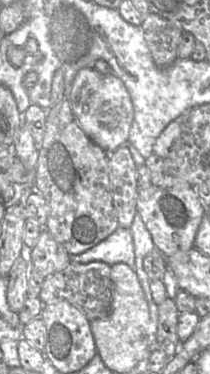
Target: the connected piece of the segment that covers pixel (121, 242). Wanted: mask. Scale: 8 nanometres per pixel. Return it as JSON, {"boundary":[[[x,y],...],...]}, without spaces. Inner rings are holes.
{"boundary":[[[118,227],[106,239],[91,249],[71,256],[71,262],[86,264],[94,261],[105,262],[109,265],[125,263],[135,268],[135,250],[130,229]]]}

